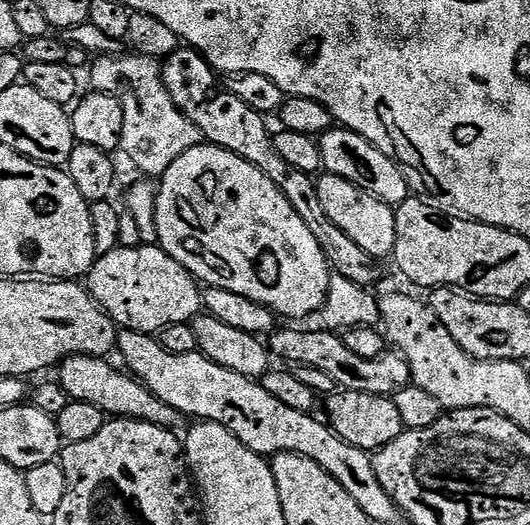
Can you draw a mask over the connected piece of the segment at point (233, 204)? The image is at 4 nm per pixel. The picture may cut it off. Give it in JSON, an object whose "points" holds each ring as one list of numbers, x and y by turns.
{"points":[[208,142,199,143,191,150,184,152,179,158,175,158,175,162,171,162,165,175,160,177,157,188,157,244,168,256,175,258,175,262,179,262,187,271,197,277,202,285,243,294,243,298,251,298,255,302,267,306,278,317,290,316,293,319,290,321,293,322,301,322,304,316,309,316,312,312,320,313,328,297,331,277,329,260,323,254,315,234,311,234,311,230,307,230,307,222,303,222,303,218,299,218,299,214,295,214,291,202,287,202,287,198,279,190,279,186,275,186,275,182,271,182,271,178,267,178,267,174,263,174,263,170,259,170,251,162]]}

